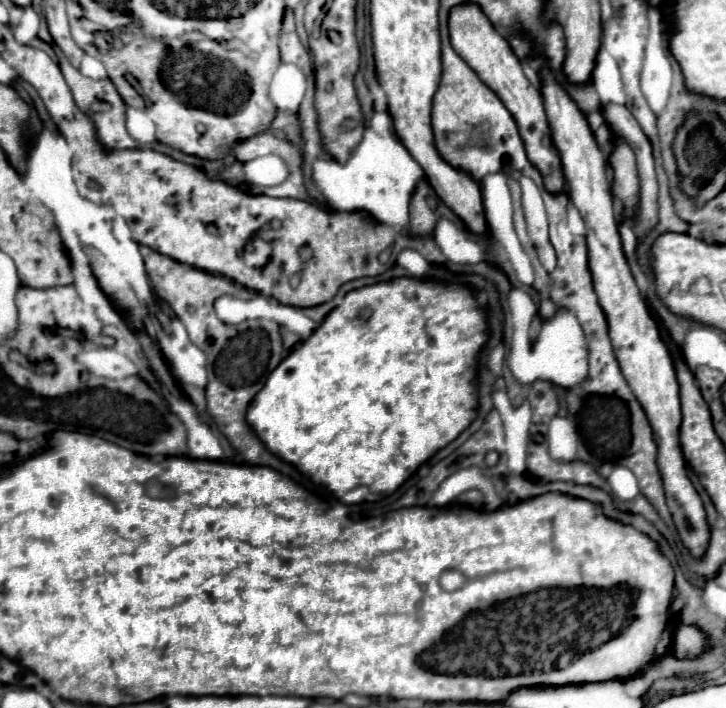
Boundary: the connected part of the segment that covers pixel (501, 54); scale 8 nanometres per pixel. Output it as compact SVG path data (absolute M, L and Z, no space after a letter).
M465 4L465 6L457 6L457 10L453 10L453 14L449 16L449 34L451 34L451 42L453 42L453 48L457 50L457 54L501 98L505 108L517 120L521 138L525 142L527 156L541 170L541 174L545 178L545 188L549 192L565 190L561 160L557 158L557 150L553 150L553 142L549 142L549 124L545 118L543 96L541 96L539 88L533 86L527 80L527 76L523 74L521 62L511 52L507 40L493 28L493 24L487 20L487 16L481 12L481 8L477 4Z

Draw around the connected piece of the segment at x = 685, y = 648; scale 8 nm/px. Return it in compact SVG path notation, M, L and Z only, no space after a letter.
M677 626L673 650L679 658L693 658L699 656L705 648L705 636L697 626Z

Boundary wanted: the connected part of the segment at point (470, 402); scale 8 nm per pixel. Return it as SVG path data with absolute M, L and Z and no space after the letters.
M395 278L391 282L379 282L353 290L345 296L343 304L331 310L321 326L311 334L309 340L301 342L275 370L269 374L269 380L257 392L247 410L247 424L255 430L257 438L265 448L279 456L281 460L293 464L303 472L311 482L327 488L343 504L361 504L371 502L371 494L393 494L423 462L427 462L437 450L453 442L477 416L477 390L475 390L475 362L481 346L489 338L489 328L485 312L477 308L475 296L465 286L445 286L437 282L417 280L417 278Z

